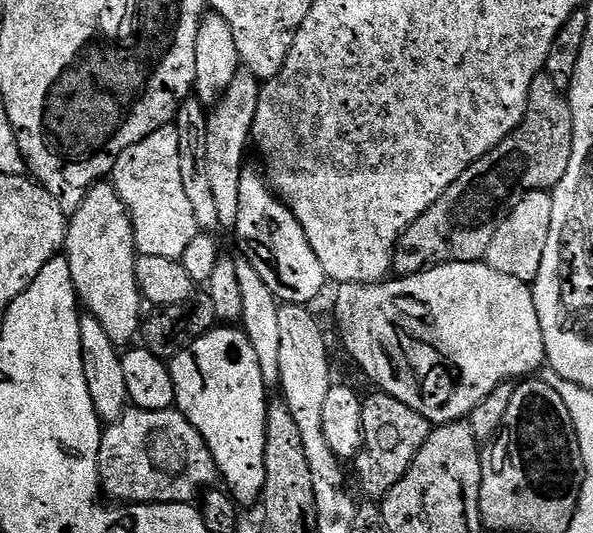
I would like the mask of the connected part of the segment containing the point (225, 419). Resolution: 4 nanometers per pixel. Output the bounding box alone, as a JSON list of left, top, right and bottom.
[169,324,270,507]

